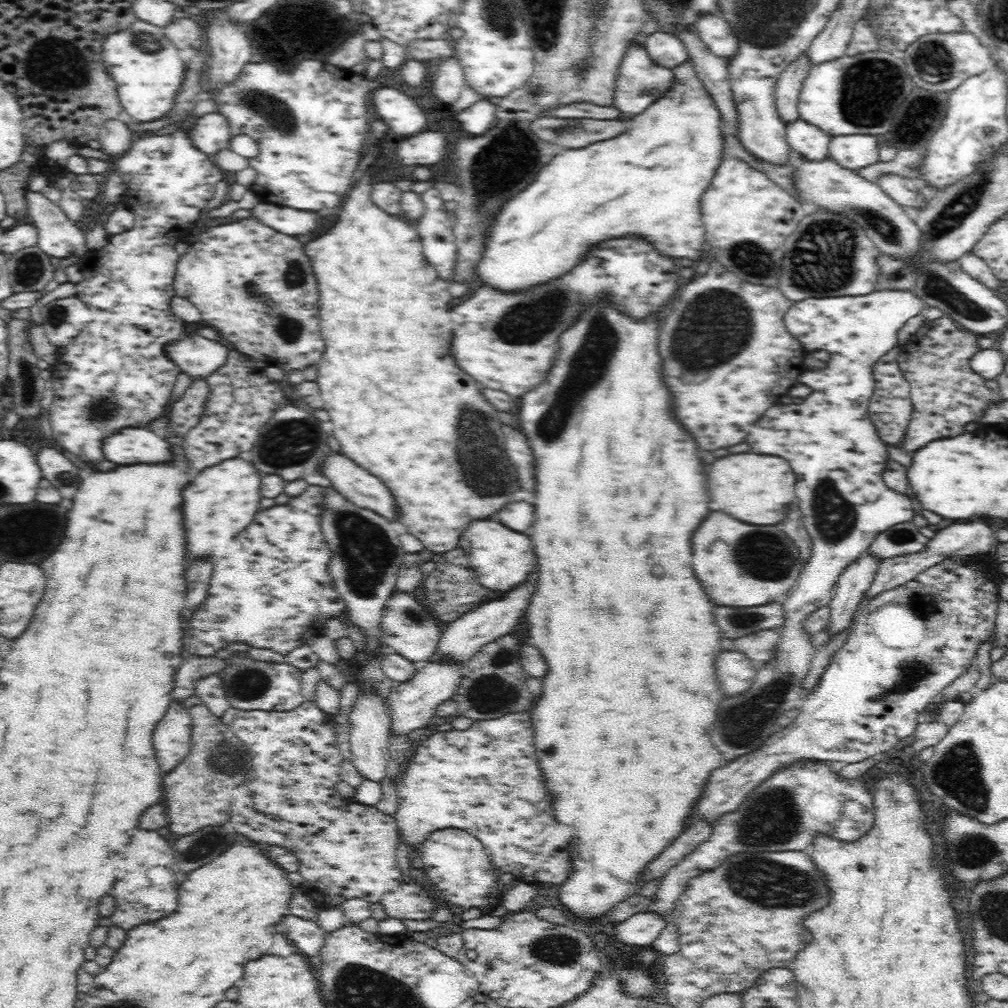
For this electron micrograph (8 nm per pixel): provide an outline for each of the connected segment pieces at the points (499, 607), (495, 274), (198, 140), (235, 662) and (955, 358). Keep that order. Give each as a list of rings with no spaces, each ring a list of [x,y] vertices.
[[[526,586],[516,587],[508,591],[506,600],[494,600],[488,604],[480,604],[468,614],[443,625],[434,654],[428,661],[465,662],[470,657],[475,656],[475,652],[479,651],[485,644],[511,633],[513,628],[522,622],[524,612],[526,612],[524,604],[526,604],[526,598],[530,592],[532,590],[528,590]]]
[[[690,57],[670,69],[670,88],[640,114],[628,119],[625,133],[584,148],[554,155],[524,190],[508,194],[488,218],[481,255],[473,266],[475,281],[501,294],[523,294],[558,280],[582,262],[596,246],[616,238],[643,240],[669,258],[698,258],[705,242],[701,199],[723,160],[721,112],[699,80]]]
[[[220,111],[204,114],[198,119],[191,133],[194,145],[214,158],[220,150],[228,148],[231,137],[228,119]]]
[[[244,651],[226,656],[223,662],[225,662],[225,666],[218,676],[222,681],[226,700],[232,708],[238,708],[238,710],[276,710],[280,706],[284,708],[286,702],[290,702],[294,696],[300,694],[303,671],[291,664],[260,661],[258,658],[248,657]]]
[[[950,317],[926,318],[922,328],[910,337],[910,342],[904,346],[902,354],[897,354],[896,362],[903,372],[904,378],[910,383],[910,396],[914,410],[912,418],[906,430],[904,446],[906,450],[912,451],[930,440],[936,438],[952,438],[952,434],[960,434],[960,426],[971,422],[978,422],[986,412],[990,410],[990,404],[1002,402],[1004,397],[998,389],[988,389],[984,382],[986,379],[971,369],[969,362],[976,352],[979,352],[978,339],[980,335],[960,326]]]

